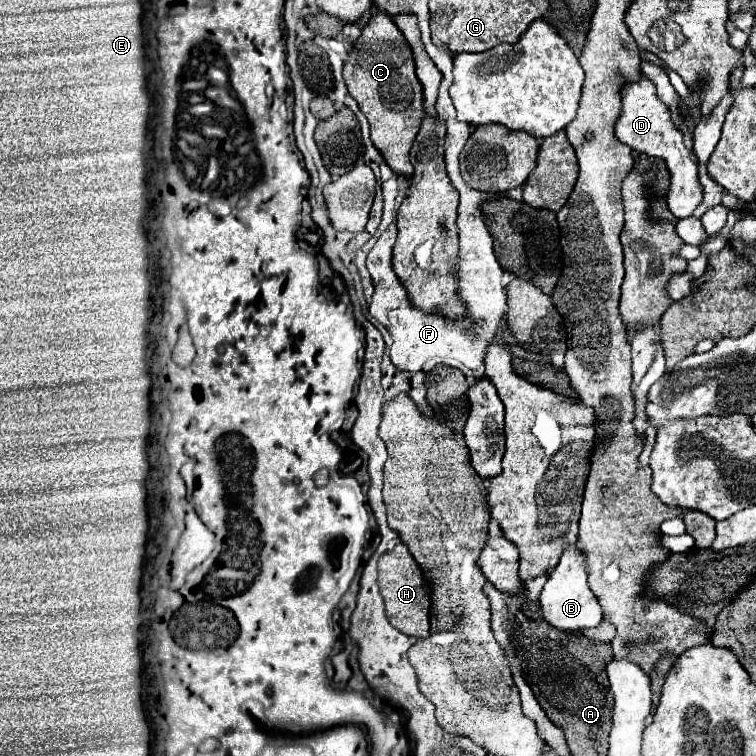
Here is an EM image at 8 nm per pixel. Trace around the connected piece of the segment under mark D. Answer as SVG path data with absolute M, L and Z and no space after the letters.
M641 76L639 82L627 84L623 88L623 108L615 124L615 136L619 142L631 146L635 152L641 154L645 152L647 156L659 156L667 162L667 168L673 176L673 186L667 192L667 206L673 212L673 216L691 216L693 210L703 200L697 162L693 158L693 152L687 150L683 134L673 126L667 106L657 98L653 84L645 76Z

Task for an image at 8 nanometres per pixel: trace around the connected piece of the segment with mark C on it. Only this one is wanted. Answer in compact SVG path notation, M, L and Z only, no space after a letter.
M377 12L365 24L359 40L349 52L343 68L349 94L357 100L359 110L371 126L371 140L385 156L385 162L397 176L411 178L413 166L409 152L425 116L425 98L415 74L415 60L403 32L387 12Z

